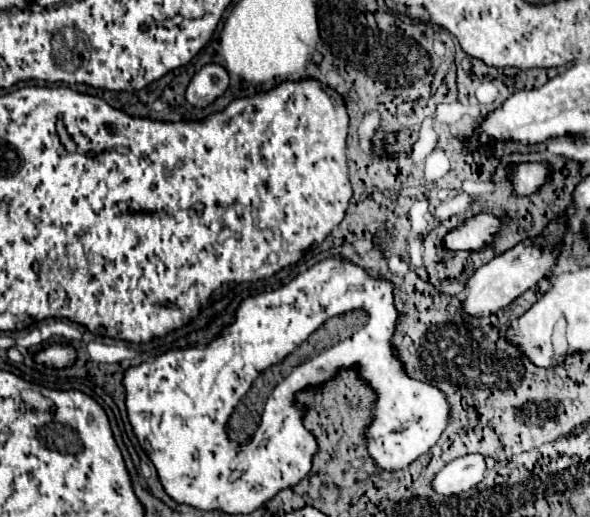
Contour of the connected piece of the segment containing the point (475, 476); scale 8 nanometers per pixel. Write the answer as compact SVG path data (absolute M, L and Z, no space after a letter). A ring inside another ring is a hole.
M463 455L447 463L435 477L433 489L441 495L455 495L469 491L485 477L485 459L483 455Z

